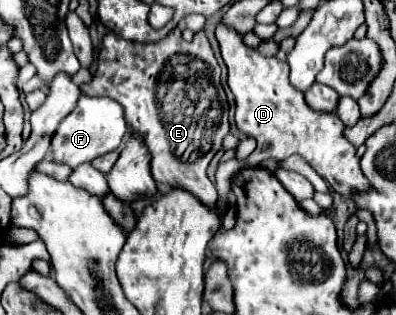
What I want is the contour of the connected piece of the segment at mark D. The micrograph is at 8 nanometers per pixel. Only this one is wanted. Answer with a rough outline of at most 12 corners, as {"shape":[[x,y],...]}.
{"shape":[[218,25],[236,127],[258,145],[216,171],[232,177],[300,155],[344,197],[368,189],[336,113],[314,111],[288,63]]}

